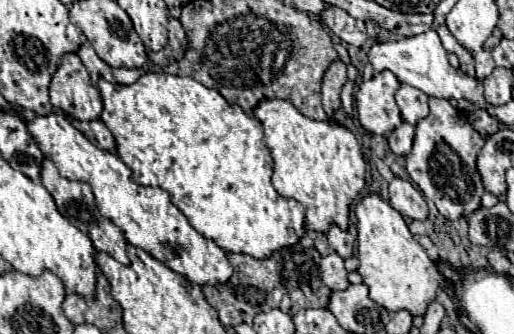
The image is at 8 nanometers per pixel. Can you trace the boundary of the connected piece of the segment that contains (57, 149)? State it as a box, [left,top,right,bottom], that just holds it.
[26,111,232,283]

